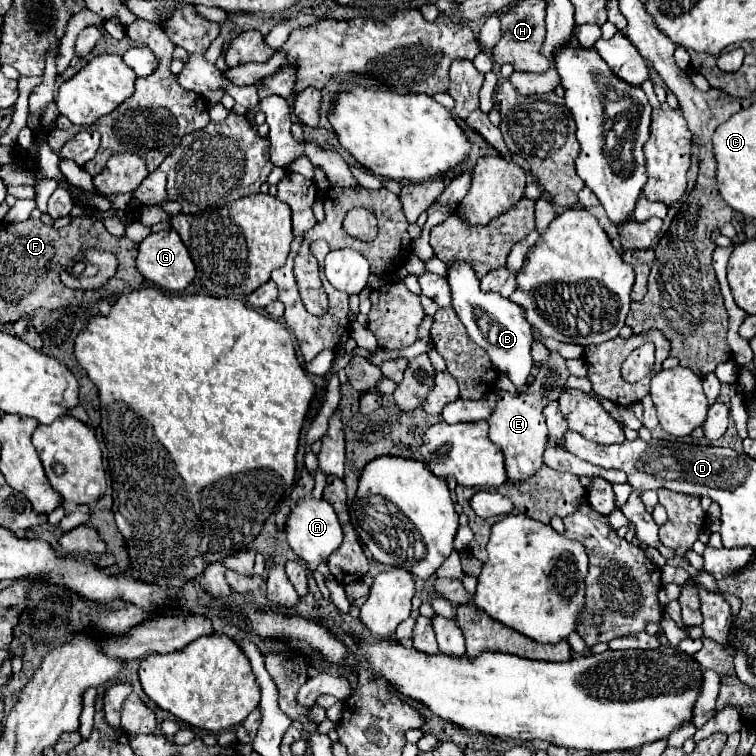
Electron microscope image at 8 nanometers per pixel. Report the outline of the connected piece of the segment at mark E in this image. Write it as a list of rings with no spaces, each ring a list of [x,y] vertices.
[[[552,352],[552,358],[548,362],[540,364],[540,372],[536,374],[534,382],[530,388],[524,390],[522,396],[512,396],[508,392],[496,390],[498,392],[498,406],[494,414],[490,416],[490,440],[502,448],[504,460],[506,460],[506,474],[508,474],[508,484],[518,484],[534,472],[538,472],[544,464],[542,454],[548,446],[548,432],[546,432],[546,422],[542,416],[542,409],[550,401],[558,400],[558,396],[564,392],[564,384],[570,372],[564,366],[564,358],[556,352]]]

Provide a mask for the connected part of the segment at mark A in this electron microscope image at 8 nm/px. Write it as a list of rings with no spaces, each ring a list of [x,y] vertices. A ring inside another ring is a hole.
[[[312,496],[300,500],[286,522],[286,542],[296,552],[296,556],[312,570],[316,570],[320,562],[328,562],[330,554],[336,552],[336,548],[340,548],[342,540],[344,540],[342,526],[338,522],[334,508],[326,500],[314,500]]]

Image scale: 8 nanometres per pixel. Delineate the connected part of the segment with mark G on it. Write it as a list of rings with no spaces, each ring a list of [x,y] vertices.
[[[162,230],[162,232],[156,232],[156,234],[148,234],[138,244],[136,268],[146,280],[150,280],[154,286],[158,286],[158,288],[162,288],[166,292],[184,290],[196,276],[194,262],[190,260],[190,254],[188,254],[186,246],[182,244],[178,232],[174,232],[174,230]]]

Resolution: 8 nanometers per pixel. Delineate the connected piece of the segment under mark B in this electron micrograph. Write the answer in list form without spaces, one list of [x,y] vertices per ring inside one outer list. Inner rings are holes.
[[[458,262],[448,266],[448,284],[452,290],[452,302],[454,302],[454,310],[458,314],[458,318],[462,320],[462,324],[466,326],[468,336],[488,352],[490,362],[494,364],[494,368],[502,374],[506,374],[516,388],[524,388],[526,380],[534,368],[534,358],[532,358],[532,344],[534,340],[534,332],[532,332],[532,324],[526,320],[526,312],[522,312],[522,308],[518,308],[518,304],[510,302],[508,298],[496,294],[496,292],[482,292],[480,290],[480,280],[474,276],[474,270],[470,268],[470,264]],[[486,316],[488,328],[484,330],[480,326],[480,318]]]

